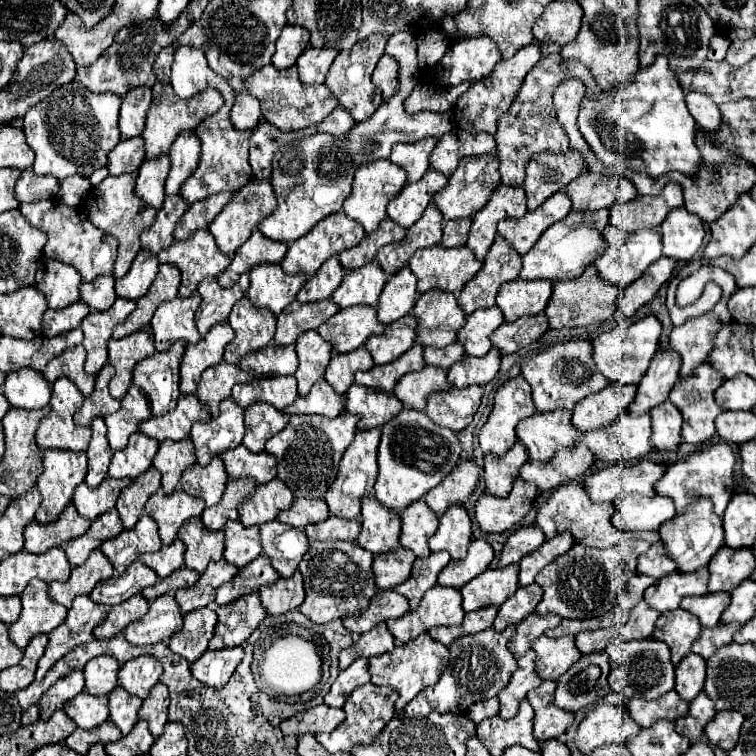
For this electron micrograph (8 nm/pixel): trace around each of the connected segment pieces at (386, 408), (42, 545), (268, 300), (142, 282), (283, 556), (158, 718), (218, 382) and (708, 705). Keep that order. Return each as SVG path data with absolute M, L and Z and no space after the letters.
M353 383L347 391L345 411L351 415L359 415L359 423L357 423L359 431L381 427L383 423L393 419L401 409L403 405L393 393L367 389L357 383Z
M71 503L55 523L41 525L33 521L25 527L25 551L41 555L51 547L61 547L63 543L83 535L89 529L89 525L91 521L81 517Z
M257 265L251 269L247 295L255 307L269 309L277 317L295 299L305 281L305 275L287 275L279 265Z
M139 251L131 269L127 271L127 275L115 281L117 297L133 299L133 301L143 297L155 279L157 267L159 267L159 261L155 259L155 255Z
M279 521L261 525L263 553L271 559L271 565L281 577L289 577L297 571L305 551L309 551L307 535L301 529L293 529Z
M157 683L139 709L139 717L149 723L149 731L155 737L163 735L163 727L167 723L167 707L169 707L167 687L163 683Z
M221 361L215 367L209 367L209 371L203 371L203 377L197 387L199 401L209 407L209 415L219 415L219 403L223 399L231 397L231 389L237 383L251 383L255 375L249 375L247 371L241 371L239 365L229 365Z
M697 695L697 699L689 705L689 713L675 721L677 733L687 737L689 741L699 741L705 731L705 725L715 717L715 703L705 695Z

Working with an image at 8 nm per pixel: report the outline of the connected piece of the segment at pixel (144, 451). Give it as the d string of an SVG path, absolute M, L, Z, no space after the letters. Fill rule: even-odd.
M133 433L129 439L129 445L121 451L113 453L111 465L109 465L109 477L131 477L143 475L157 453L159 441L153 437L147 437L143 433Z

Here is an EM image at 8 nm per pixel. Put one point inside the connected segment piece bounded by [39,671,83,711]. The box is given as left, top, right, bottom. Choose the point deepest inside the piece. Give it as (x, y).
(70, 686)

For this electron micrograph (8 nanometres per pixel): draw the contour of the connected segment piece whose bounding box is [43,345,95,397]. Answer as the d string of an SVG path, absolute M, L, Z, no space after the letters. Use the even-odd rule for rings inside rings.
M83 345L71 347L63 355L49 361L49 365L43 371L43 377L49 385L59 377L67 377L77 385L77 389L83 391L83 397L89 397L93 393L93 387L95 387L95 377L85 373L83 363L85 363Z

